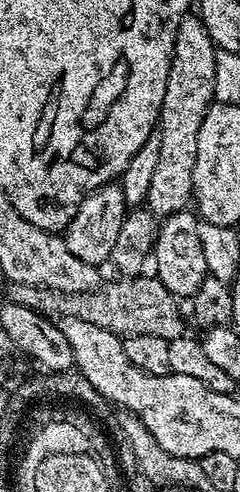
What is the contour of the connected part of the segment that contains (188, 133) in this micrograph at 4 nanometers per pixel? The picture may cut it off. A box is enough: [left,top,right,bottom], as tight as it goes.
[145,17,217,219]

